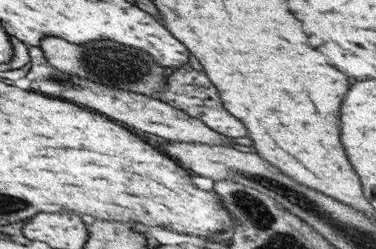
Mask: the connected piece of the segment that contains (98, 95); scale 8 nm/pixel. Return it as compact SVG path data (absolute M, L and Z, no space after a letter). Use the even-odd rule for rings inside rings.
M30 46L29 48L31 69L25 77L31 81L30 89L39 91L43 95L67 99L71 103L79 103L81 107L101 111L103 115L121 121L125 125L131 125L143 133L153 133L169 141L184 141L185 143L208 143L209 145L229 146L231 139L226 135L221 135L207 127L200 119L187 115L185 111L171 107L168 103L160 99L151 99L146 95L135 93L134 91L123 91L112 85L101 85L90 79L81 79L74 75L69 75L64 71L59 71L45 60L40 46Z

